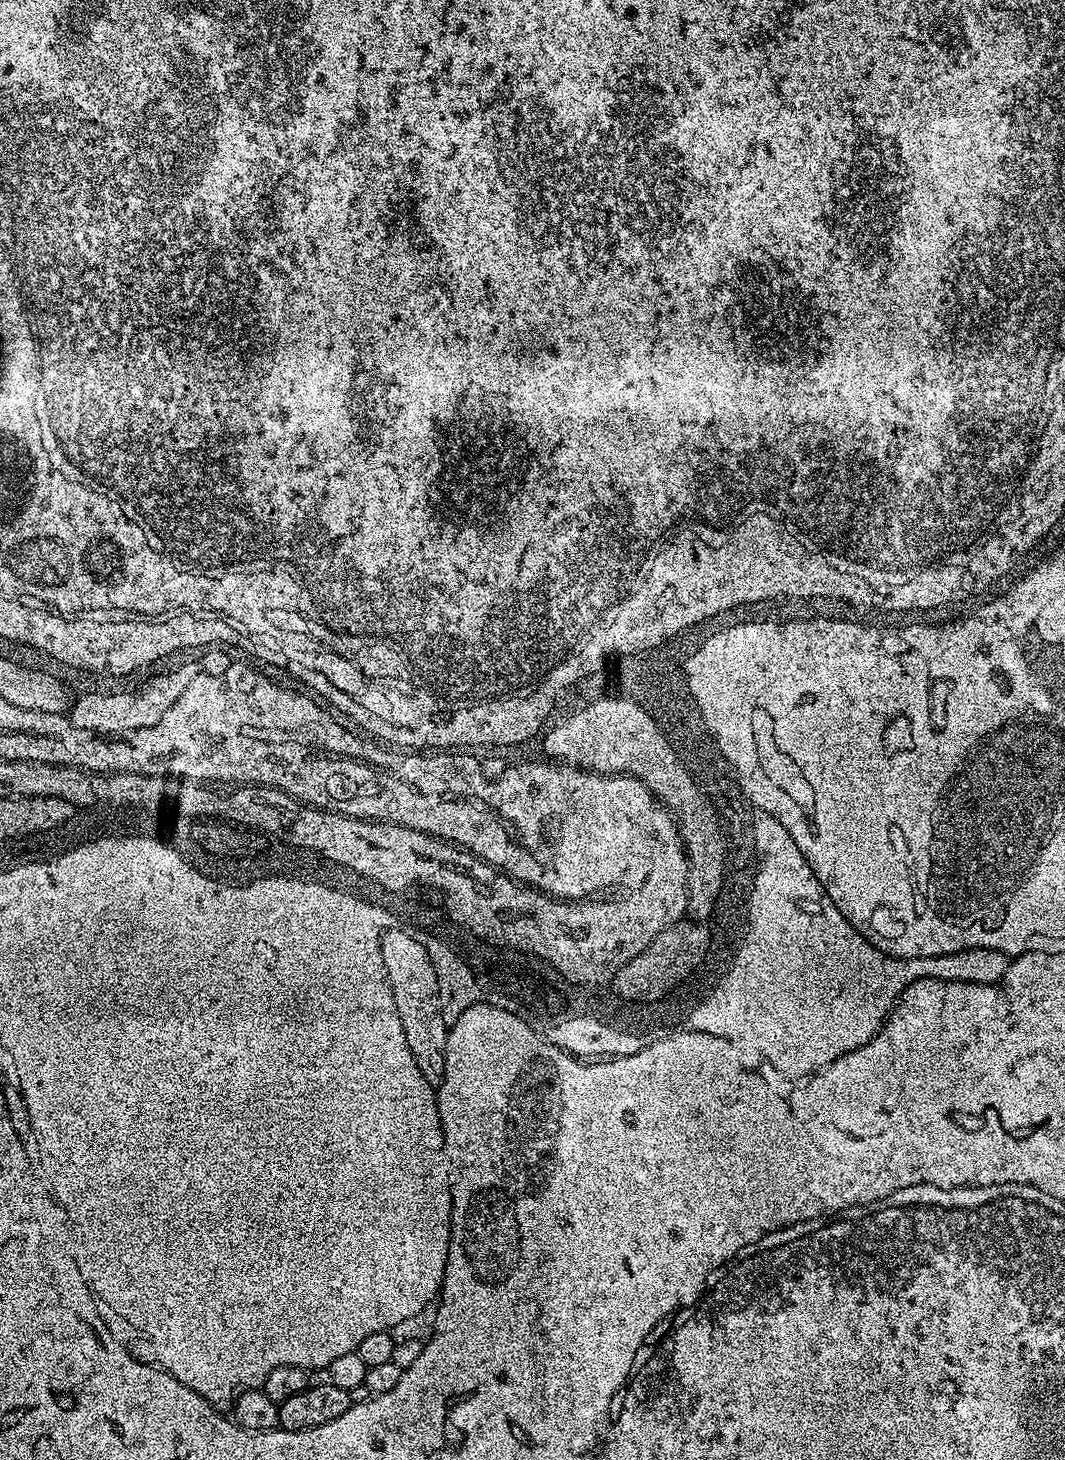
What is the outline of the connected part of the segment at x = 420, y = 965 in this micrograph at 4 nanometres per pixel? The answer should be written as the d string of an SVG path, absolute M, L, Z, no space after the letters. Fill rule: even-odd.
M391 931L386 938L386 951L392 952L392 960L384 963L387 972L396 972L396 980L388 980L394 994L399 1021L406 1034L407 1045L418 1062L423 1076L433 1084L439 1083L445 1072L445 1052L448 1041L448 1022L440 1008L440 991L437 989L437 974L434 972L430 956L425 953L422 944L410 934ZM400 956L400 964L396 964Z

